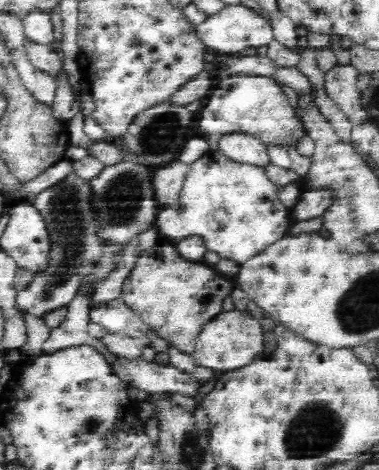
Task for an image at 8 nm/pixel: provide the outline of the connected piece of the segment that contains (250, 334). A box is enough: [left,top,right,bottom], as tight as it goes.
[191,309,265,373]

